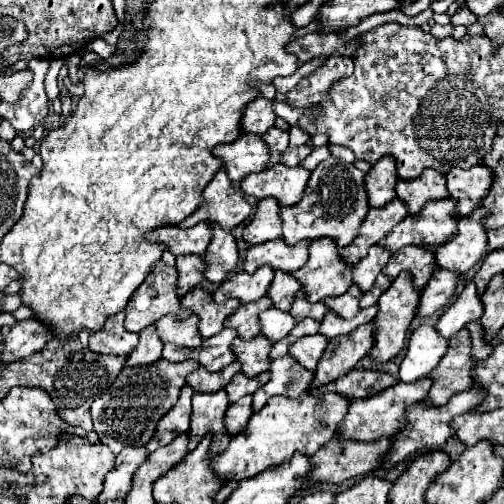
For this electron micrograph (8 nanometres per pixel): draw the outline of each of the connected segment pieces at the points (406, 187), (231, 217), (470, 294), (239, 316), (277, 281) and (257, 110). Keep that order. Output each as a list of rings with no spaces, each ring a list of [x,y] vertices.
[[[426,168],[422,176],[414,180],[400,180],[396,184],[396,192],[398,192],[398,198],[406,202],[408,212],[416,214],[424,208],[426,202],[448,198],[446,176],[436,172],[434,168]]]
[[[220,168],[214,178],[208,182],[208,186],[202,192],[202,204],[194,214],[182,220],[180,226],[194,226],[198,222],[216,222],[226,230],[236,228],[244,220],[250,218],[252,206],[244,198],[242,192],[238,192],[230,178],[226,168]]]
[[[468,282],[466,288],[462,290],[462,294],[458,296],[458,300],[454,304],[448,306],[448,310],[440,316],[436,328],[438,332],[442,332],[444,338],[452,338],[456,336],[468,322],[472,320],[480,320],[480,316],[484,314],[484,304],[482,304],[482,296],[476,290],[474,282]]]
[[[248,302],[248,304],[242,304],[226,322],[224,326],[230,326],[230,328],[236,328],[238,330],[238,336],[242,336],[244,340],[250,340],[254,336],[258,336],[260,332],[260,308],[256,302]]]
[[[276,272],[272,286],[268,290],[268,296],[274,300],[274,306],[280,306],[282,310],[290,310],[296,292],[302,288],[302,284],[288,272]]]
[[[268,98],[254,100],[248,104],[244,110],[244,132],[256,132],[256,134],[266,134],[268,128],[272,128],[276,122],[274,114],[274,104]]]

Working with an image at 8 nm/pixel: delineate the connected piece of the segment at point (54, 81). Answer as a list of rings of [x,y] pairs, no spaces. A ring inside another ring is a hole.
[[[50,62],[50,68],[45,76],[44,86],[50,101],[56,99],[60,94],[58,88],[58,75],[63,64],[63,62]]]

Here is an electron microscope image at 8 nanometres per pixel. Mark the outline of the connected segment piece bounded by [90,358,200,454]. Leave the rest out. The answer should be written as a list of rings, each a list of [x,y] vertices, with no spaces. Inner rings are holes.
[[[160,358],[156,364],[124,368],[124,372],[120,372],[108,392],[96,398],[90,406],[94,432],[100,436],[100,442],[106,444],[114,454],[122,452],[128,446],[142,446],[150,442],[158,420],[172,410],[178,400],[180,388],[186,384],[186,376],[198,366],[200,364],[196,364],[196,360],[170,362]]]

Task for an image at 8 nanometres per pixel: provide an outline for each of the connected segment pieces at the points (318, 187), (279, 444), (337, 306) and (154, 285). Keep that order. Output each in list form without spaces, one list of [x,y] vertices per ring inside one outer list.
[[[334,156],[320,162],[308,180],[302,200],[294,206],[280,208],[280,216],[284,222],[282,238],[288,240],[288,244],[298,244],[302,240],[316,240],[322,236],[330,236],[342,246],[350,244],[358,236],[360,226],[370,210],[364,186],[366,186],[366,172],[362,172],[354,164],[346,164],[344,160]]]
[[[304,392],[298,398],[272,396],[260,412],[254,412],[246,430],[232,436],[228,448],[214,458],[214,472],[226,480],[244,480],[260,474],[268,466],[282,464],[290,460],[294,452],[302,452],[312,456],[318,452],[334,434],[338,424],[344,420],[352,398],[340,396],[334,392],[324,392],[322,398]]]
[[[354,284],[346,294],[328,296],[328,300],[324,300],[324,304],[328,304],[342,318],[354,318],[360,312],[360,296],[362,296],[362,290]]]
[[[156,262],[146,280],[136,288],[132,298],[126,304],[126,322],[128,332],[142,332],[146,326],[156,324],[166,314],[192,316],[192,310],[184,308],[178,298],[178,270],[166,262]]]

